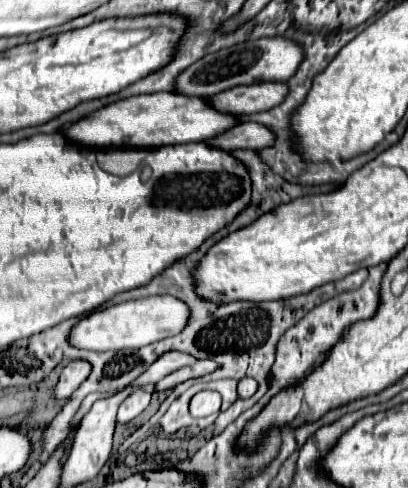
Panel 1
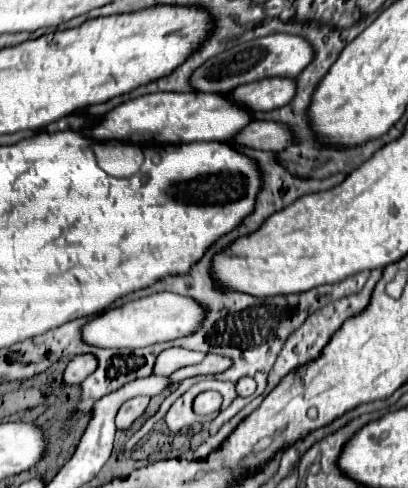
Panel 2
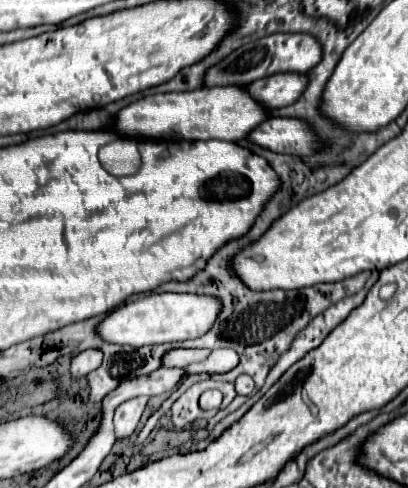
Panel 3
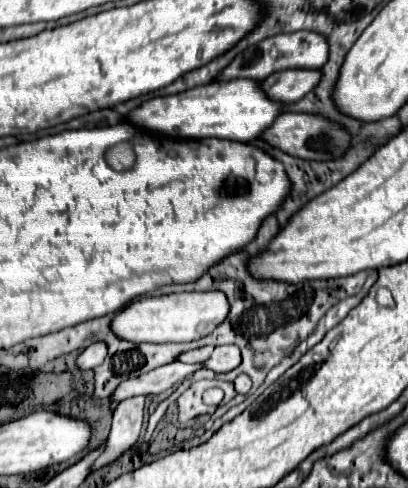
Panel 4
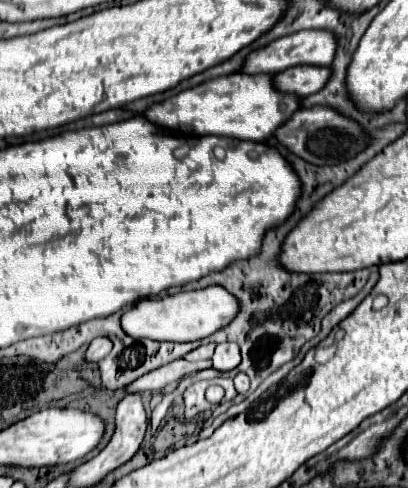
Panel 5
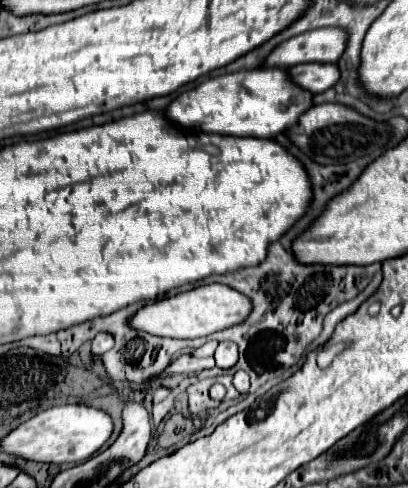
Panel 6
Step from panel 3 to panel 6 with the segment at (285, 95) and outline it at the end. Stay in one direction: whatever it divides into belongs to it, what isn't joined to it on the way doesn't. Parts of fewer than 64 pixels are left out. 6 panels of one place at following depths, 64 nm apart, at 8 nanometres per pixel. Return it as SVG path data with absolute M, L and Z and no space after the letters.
M298 64L290 68L290 76L296 84L310 90L312 94L320 94L336 80L340 80L340 72L336 72L336 64Z

